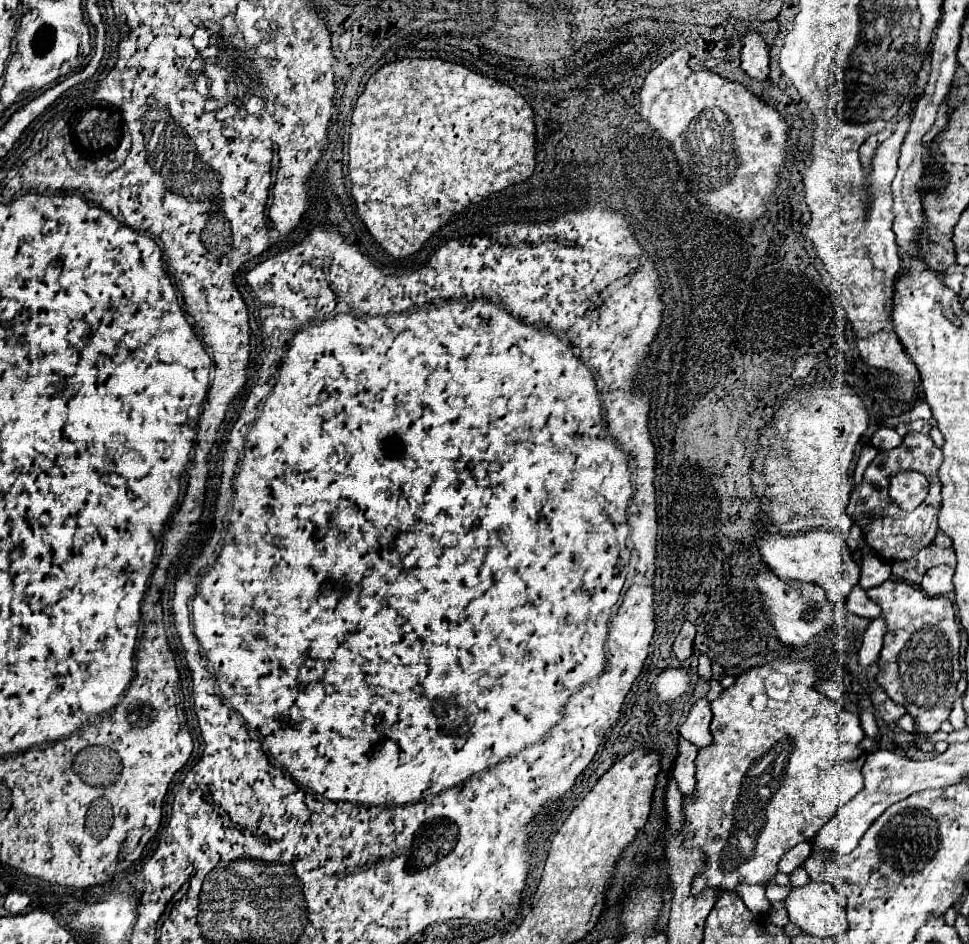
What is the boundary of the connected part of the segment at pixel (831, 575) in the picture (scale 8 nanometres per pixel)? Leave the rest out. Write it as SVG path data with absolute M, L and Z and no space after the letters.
M759 530L753 544L759 548L763 562L783 580L803 580L819 584L831 604L845 602L851 588L859 582L859 568L851 560L851 552L847 542L837 532L811 530L803 534L769 534L767 530Z

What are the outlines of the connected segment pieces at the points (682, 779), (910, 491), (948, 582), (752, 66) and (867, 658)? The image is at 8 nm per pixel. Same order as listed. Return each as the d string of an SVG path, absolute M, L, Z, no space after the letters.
M681 736L679 754L677 754L673 770L671 770L671 776L677 782L681 794L691 794L695 790L695 764L693 764L695 756L697 756L697 746Z
M909 470L889 478L889 498L901 510L915 510L927 496L929 482L921 472Z
M935 566L923 574L921 590L929 596L941 596L953 592L953 572L951 566Z
M757 30L741 36L741 68L757 80L765 80L769 74L769 48Z
M881 618L871 620L869 628L863 634L863 646L857 654L859 656L859 666L875 666L877 664L877 658L879 658L881 648L883 648L885 630L887 630L885 620L881 620Z

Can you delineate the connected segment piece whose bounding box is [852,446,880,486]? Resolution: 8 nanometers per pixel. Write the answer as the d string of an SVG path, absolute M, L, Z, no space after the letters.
M868 446L861 450L854 475L852 477L852 481L854 486L858 485L862 479L863 474L867 468L867 466L873 461L875 456L880 453L880 450L877 448L873 448L873 446Z

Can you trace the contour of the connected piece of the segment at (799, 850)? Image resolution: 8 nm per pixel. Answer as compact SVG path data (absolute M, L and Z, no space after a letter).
M801 842L801 844L797 844L797 846L791 848L791 850L783 856L783 860L779 862L779 872L791 874L795 868L799 868L799 866L803 864L803 860L809 856L809 852L811 852L809 842Z

